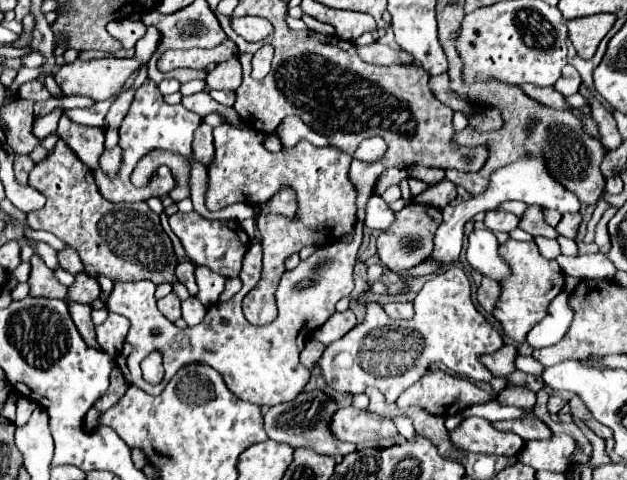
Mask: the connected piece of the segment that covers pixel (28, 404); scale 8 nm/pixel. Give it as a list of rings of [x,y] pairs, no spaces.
[[[20,398],[18,400],[18,414],[16,414],[16,424],[26,424],[26,420],[30,418],[30,414],[34,412],[36,404],[30,398]]]

